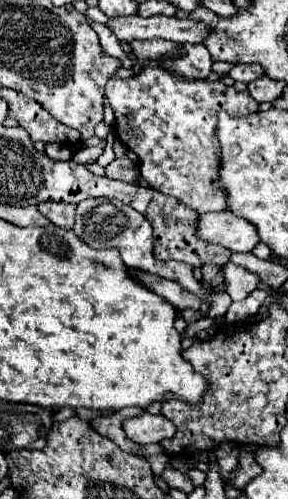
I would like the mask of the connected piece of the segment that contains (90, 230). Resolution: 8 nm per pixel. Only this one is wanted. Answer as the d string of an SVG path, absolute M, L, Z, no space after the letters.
M88 198L88 200L82 200L78 204L76 224L74 224L72 230L90 248L118 248L120 256L122 256L122 260L124 260L124 264L128 268L144 270L144 272L150 272L150 274L174 280L174 282L186 286L186 290L190 290L194 296L198 296L202 300L206 300L206 296L210 296L210 292L204 292L202 286L198 284L198 280L194 278L190 264L176 262L176 260L172 260L170 264L162 262L162 260L154 260L154 254L152 254L152 226L140 212L136 212L128 204L122 204L122 202L114 200L114 198L112 200L110 198Z

